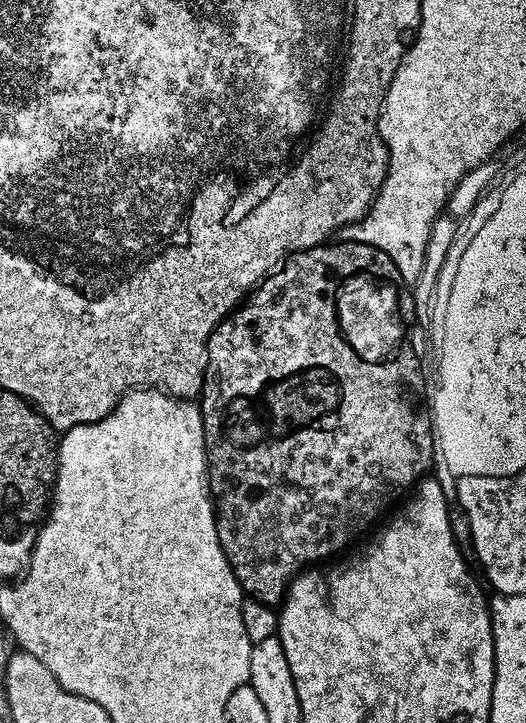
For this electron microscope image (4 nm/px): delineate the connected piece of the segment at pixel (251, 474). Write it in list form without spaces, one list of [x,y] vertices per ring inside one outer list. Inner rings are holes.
[[[340,238],[335,242],[325,242],[313,248],[295,252],[293,256],[289,256],[281,267],[277,268],[276,271],[272,272],[269,276],[265,276],[264,279],[244,297],[240,307],[237,308],[235,312],[229,314],[229,316],[212,331],[212,336],[208,339],[208,365],[204,371],[204,385],[198,397],[202,422],[204,423],[204,453],[206,454],[206,462],[208,463],[208,490],[212,497],[212,510],[216,513],[218,542],[226,554],[226,562],[230,562],[230,570],[234,570],[234,578],[238,578],[240,588],[244,591],[245,597],[257,600],[263,604],[279,605],[284,597],[288,595],[288,586],[292,577],[299,576],[300,573],[305,571],[309,566],[319,565],[316,564],[319,560],[324,560],[327,556],[332,556],[335,552],[342,551],[359,532],[366,531],[368,524],[374,523],[396,499],[398,499],[397,501],[401,499],[400,491],[402,491],[403,488],[409,487],[408,489],[411,489],[413,485],[427,473],[424,471],[426,471],[427,468],[429,471],[429,469],[433,467],[436,454],[436,438],[434,435],[430,402],[422,398],[422,406],[420,406],[420,400],[416,400],[416,394],[406,396],[406,394],[402,394],[402,390],[400,390],[400,331],[397,330],[397,326],[400,324],[400,288],[404,284],[402,274],[398,274],[398,266],[394,266],[394,262],[390,262],[388,255],[382,254],[382,250],[378,250],[378,246],[366,246],[362,242],[354,242],[353,240]],[[352,328],[388,328],[388,330],[391,330],[388,357],[386,357],[385,360],[368,360],[372,356],[372,348],[368,343],[378,343],[380,336],[376,332],[358,333],[356,336],[357,342],[364,344],[361,346],[359,352],[359,350],[352,345]]]

